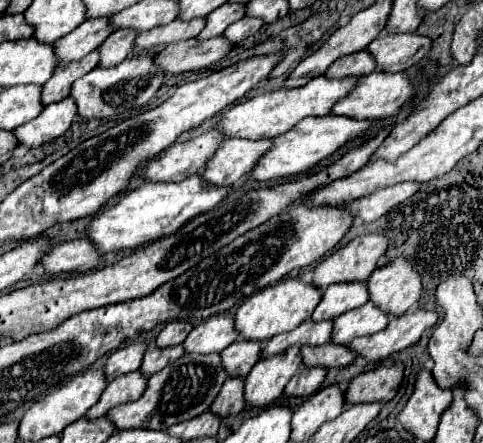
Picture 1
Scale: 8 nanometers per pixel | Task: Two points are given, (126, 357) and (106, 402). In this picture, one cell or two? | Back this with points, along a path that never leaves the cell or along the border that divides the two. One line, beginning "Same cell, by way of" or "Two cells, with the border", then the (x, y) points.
Two cells, with the border (109, 382), (111, 380), (114, 380), (116, 377), (120, 377), (120, 375), (127, 375), (128, 373), (133, 373), (134, 371), (140, 370)

